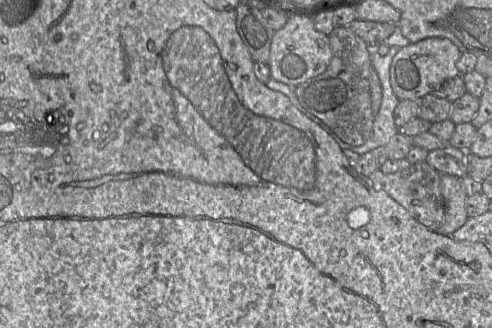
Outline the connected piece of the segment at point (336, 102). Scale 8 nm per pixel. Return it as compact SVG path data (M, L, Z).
M335 27L328 36L332 59L327 69L296 87L300 104L325 123L344 143L361 146L372 136L374 113L370 96L371 56L367 44L348 27Z

